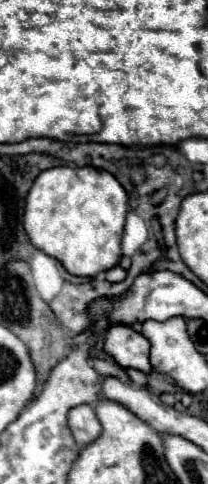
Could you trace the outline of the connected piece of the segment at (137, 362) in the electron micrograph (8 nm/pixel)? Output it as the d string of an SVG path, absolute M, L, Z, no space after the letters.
M112 325L106 331L104 351L114 357L124 369L132 367L142 373L150 373L150 343L142 333L136 333L128 325Z

